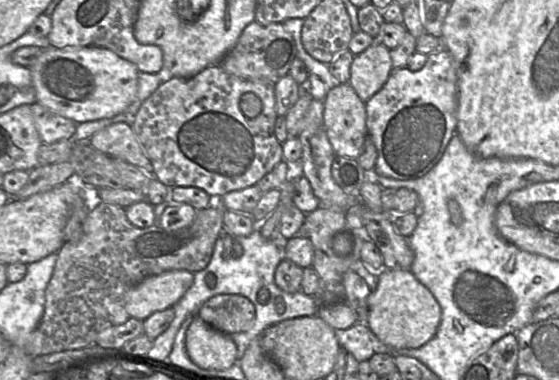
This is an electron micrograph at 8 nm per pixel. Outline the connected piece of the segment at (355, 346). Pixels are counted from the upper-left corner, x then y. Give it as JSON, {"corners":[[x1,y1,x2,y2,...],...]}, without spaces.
{"corners":[[358,322,348,329,335,330,340,348,352,354,358,362,368,361,377,353,389,353,396,356,395,349,369,349,379,345,374,335,366,324]]}

